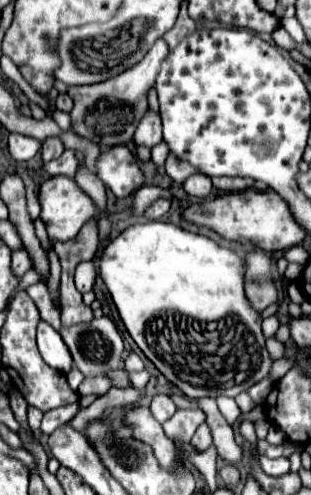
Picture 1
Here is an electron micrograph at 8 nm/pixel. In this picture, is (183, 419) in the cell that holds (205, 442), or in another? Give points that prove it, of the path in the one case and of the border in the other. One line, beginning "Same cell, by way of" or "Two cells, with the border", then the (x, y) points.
Two cells, with the border (190, 448), (191, 439), (193, 439), (194, 434), (198, 429), (198, 426), (201, 426), (205, 421)

